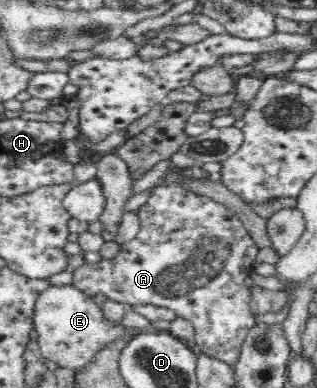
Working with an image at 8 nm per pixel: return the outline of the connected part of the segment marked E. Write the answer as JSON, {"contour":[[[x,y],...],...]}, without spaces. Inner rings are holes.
{"contour":[[[53,285],[43,291],[36,302],[34,330],[38,332],[38,344],[46,360],[56,362],[61,368],[77,371],[100,352],[111,340],[125,334],[123,325],[111,325],[103,311],[100,299],[90,297],[73,285]]]}

